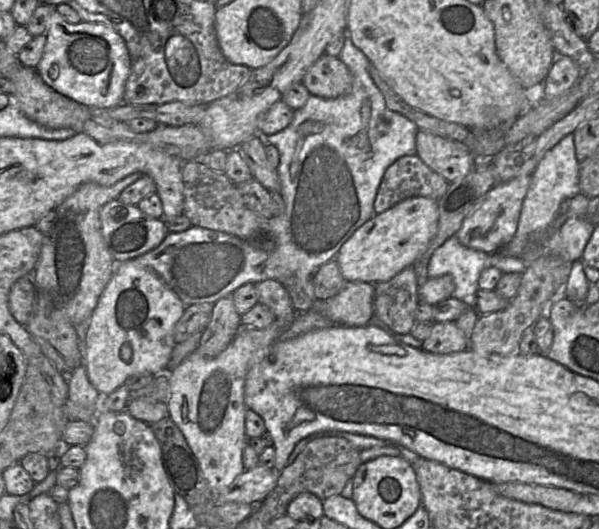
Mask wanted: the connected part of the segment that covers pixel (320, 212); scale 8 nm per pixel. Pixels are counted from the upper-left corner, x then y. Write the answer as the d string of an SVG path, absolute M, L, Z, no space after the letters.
M346 36L344 40L343 47L337 58L344 63L352 76L352 87L350 92L344 96L333 99L325 99L310 95L304 106L294 111L294 117L289 126L279 133L269 136L261 136L261 140L265 145L273 145L279 152L280 161L279 166L277 167L277 172L281 182L280 194L286 206L282 215L277 217L273 216L268 220L275 237L275 246L272 250L263 250L254 247L248 242L225 232L192 226L182 232L169 232L158 247L135 258L137 263L153 269L159 275L164 284L179 297L185 306L191 306L198 303L214 304L219 299L233 293L237 288L246 283L256 284L267 279L273 279L279 282L279 278L291 276L296 276L299 278L313 278L316 271L323 264L335 258L341 246L352 236L352 234L374 215L376 215L374 210L374 201L382 178L388 167L400 157L417 155L416 134L419 131L418 127L412 121L408 120L401 114L390 110L386 106L383 95L370 77L369 61L364 54L354 46L348 36Z

